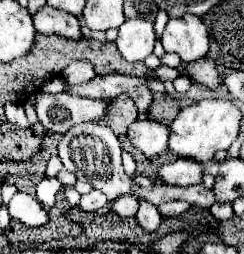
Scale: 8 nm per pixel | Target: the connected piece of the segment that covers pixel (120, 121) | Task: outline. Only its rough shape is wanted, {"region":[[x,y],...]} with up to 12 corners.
{"region":[[118,96],[100,124],[124,136],[138,118],[128,96]]}

